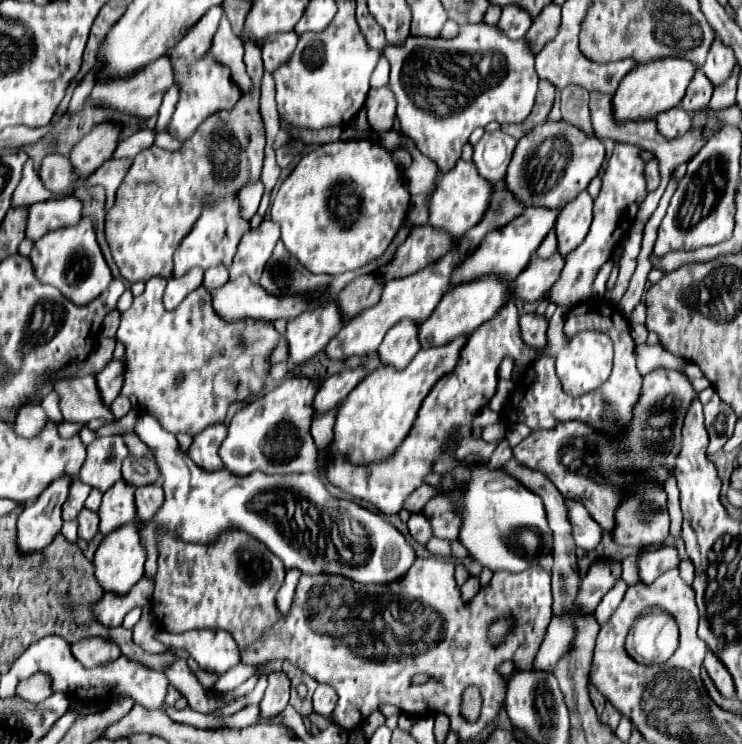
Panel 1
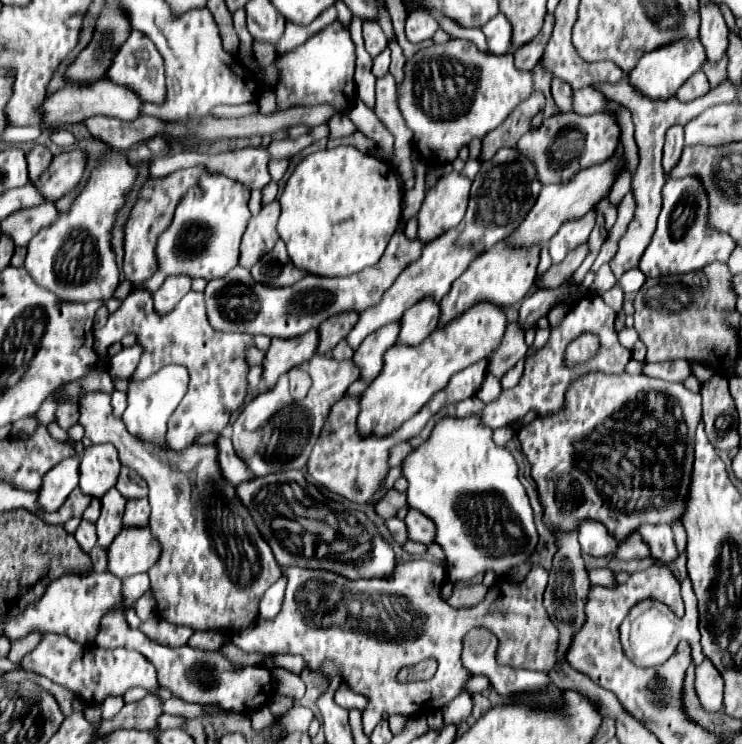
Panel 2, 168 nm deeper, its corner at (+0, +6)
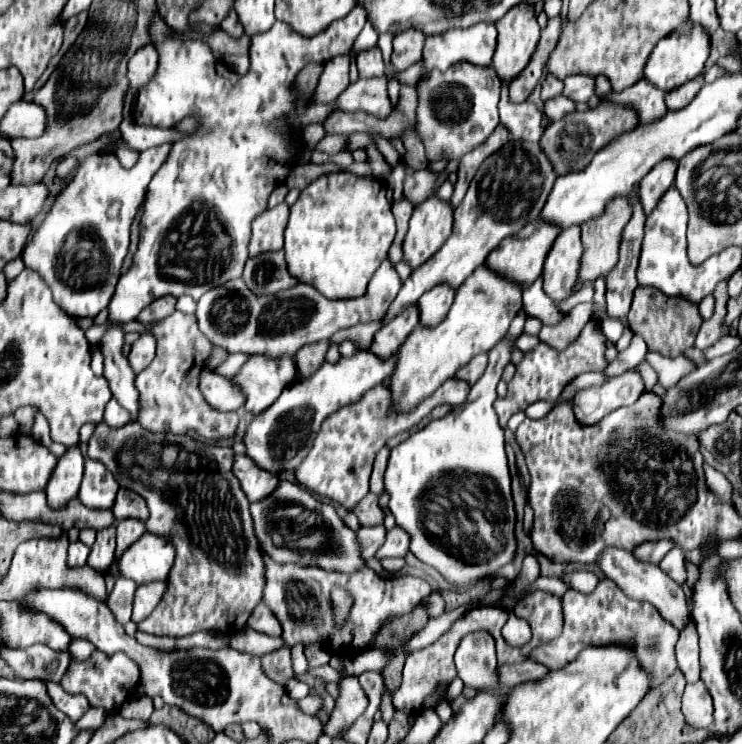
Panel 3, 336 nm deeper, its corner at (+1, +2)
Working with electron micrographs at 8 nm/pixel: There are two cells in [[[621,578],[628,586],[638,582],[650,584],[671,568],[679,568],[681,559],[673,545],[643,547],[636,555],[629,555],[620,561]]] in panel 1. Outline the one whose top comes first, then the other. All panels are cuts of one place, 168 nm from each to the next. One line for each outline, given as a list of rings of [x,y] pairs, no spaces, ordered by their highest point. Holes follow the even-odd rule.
[[[673,545],[650,546],[639,558],[640,582],[650,584],[671,568],[679,568],[681,559]]]
[[[647,546],[643,547],[639,550],[636,555],[629,555],[620,561],[622,568],[621,568],[621,578],[626,581],[628,586],[634,585],[640,582],[640,575],[639,575],[639,558],[643,553],[646,553],[648,550]]]

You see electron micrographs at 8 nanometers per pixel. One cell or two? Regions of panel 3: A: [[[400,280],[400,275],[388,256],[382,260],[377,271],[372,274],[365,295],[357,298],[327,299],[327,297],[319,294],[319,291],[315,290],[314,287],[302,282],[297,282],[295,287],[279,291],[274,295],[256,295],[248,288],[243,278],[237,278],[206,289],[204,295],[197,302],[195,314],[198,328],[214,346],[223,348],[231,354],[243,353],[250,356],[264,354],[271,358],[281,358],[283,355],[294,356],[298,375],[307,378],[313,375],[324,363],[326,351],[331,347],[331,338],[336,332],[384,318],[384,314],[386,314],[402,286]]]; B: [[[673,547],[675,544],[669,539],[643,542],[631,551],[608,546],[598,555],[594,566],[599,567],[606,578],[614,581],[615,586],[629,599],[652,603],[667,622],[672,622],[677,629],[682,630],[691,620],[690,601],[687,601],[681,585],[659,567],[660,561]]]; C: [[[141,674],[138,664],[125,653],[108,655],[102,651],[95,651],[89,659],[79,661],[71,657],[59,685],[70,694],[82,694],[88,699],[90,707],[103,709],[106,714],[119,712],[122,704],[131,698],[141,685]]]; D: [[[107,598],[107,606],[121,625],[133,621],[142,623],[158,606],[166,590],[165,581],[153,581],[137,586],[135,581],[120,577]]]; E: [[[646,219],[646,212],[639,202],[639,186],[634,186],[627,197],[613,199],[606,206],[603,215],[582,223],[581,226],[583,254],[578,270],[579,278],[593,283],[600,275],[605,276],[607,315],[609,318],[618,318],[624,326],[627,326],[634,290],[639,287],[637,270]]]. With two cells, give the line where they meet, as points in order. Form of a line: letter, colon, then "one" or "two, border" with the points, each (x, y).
A: two, border (330, 338), (321, 338), (314, 342), (309, 342), (292, 355)
B: two, border (631, 551), (637, 559), (658, 564)
C: one
D: two, border (137, 586), (132, 599), (131, 620)
E: two, border (627, 195), (631, 215), (621, 231), (617, 261), (605, 276)

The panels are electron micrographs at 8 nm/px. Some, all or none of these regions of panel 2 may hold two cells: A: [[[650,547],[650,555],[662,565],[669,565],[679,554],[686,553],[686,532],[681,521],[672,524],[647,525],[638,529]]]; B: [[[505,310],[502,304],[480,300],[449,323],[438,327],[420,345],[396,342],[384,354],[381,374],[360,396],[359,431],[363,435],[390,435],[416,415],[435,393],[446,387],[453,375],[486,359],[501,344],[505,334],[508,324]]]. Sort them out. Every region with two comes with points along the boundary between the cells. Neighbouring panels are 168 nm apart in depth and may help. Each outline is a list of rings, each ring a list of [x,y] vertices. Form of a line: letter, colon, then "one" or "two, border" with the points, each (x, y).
A: two, border (670, 524), (675, 547), (680, 552)
B: one

